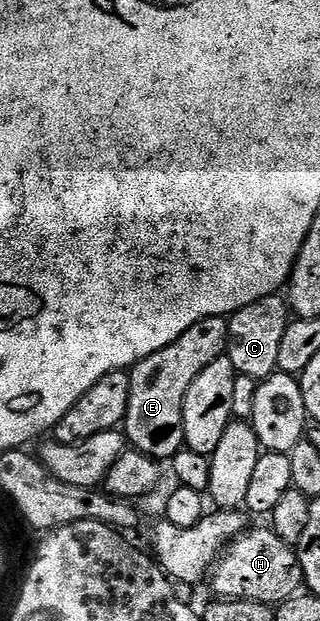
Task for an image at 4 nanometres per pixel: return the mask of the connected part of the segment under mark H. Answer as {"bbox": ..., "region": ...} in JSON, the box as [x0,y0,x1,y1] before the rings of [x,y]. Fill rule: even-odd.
{"bbox":[210,529,304,605],"region":[[[248,529],[227,544],[210,572],[210,583],[216,591],[214,594],[220,599],[244,599],[272,605],[282,605],[296,598],[304,586],[303,570],[296,548],[281,541],[281,537],[277,537],[277,533],[270,529]]]}

